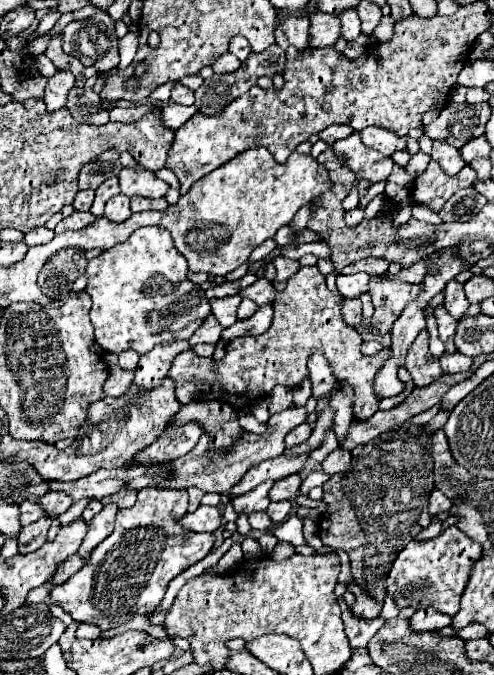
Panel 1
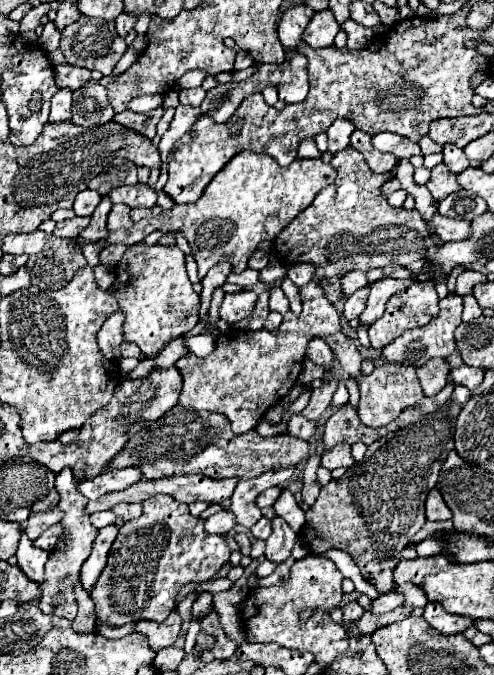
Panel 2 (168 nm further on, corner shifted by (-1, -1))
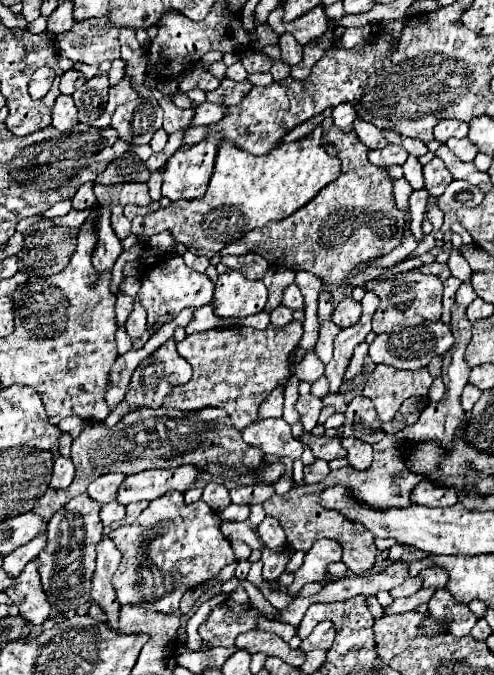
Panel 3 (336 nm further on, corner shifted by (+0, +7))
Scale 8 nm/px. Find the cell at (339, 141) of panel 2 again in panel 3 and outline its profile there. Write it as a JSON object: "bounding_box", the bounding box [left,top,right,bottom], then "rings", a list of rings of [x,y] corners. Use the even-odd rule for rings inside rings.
{"bounding_box":[333,104,357,132],"rings":[[[339,104],[333,108],[333,124],[343,130],[343,132],[351,132],[353,130],[353,122],[357,118],[355,108],[351,104]]]}

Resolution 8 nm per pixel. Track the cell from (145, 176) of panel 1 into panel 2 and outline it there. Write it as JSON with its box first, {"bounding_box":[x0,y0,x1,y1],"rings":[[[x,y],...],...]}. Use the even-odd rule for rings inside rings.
{"bounding_box":[108,184,156,208],"rings":[[[148,184],[112,188],[108,198],[112,204],[126,204],[128,208],[152,208],[156,204],[156,192]]]}

